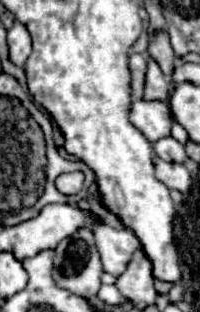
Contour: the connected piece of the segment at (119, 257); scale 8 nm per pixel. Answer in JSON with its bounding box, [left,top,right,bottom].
[97,224,139,276]

